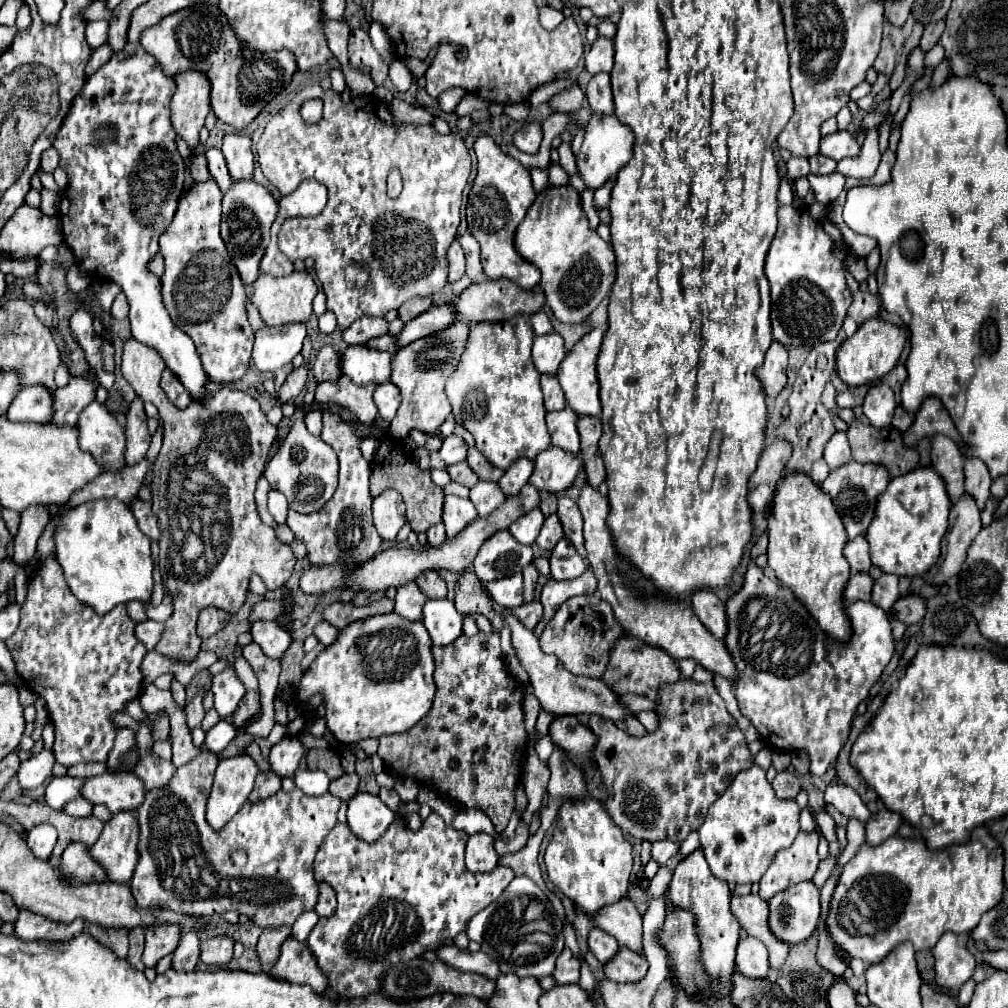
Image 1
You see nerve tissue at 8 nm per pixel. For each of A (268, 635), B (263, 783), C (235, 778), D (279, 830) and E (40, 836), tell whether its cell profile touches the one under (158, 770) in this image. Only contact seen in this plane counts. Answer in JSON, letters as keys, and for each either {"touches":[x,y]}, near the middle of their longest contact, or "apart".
{"A":"apart","B":"apart","C":"apart","D":{"touches":[163,785]},"E":"apart"}

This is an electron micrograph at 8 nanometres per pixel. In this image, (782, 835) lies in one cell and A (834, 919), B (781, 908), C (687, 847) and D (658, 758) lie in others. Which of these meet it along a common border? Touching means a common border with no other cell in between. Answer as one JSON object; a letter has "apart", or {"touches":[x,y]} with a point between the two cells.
{"A":"apart","B":"apart","C":{"touches":[699,839]},"D":{"touches":[722,793]}}

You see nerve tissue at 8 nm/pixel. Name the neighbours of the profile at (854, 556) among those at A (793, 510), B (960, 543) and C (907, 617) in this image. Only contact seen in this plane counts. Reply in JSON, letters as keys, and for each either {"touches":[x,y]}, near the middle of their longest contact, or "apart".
{"A":{"touches":[845,557]},"B":"apart","C":"apart"}

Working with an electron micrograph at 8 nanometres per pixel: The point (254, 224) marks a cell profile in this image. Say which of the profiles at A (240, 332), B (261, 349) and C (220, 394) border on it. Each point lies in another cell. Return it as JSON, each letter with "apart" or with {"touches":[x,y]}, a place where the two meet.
{"A":{"touches":[226,246]},"B":"apart","C":"apart"}

